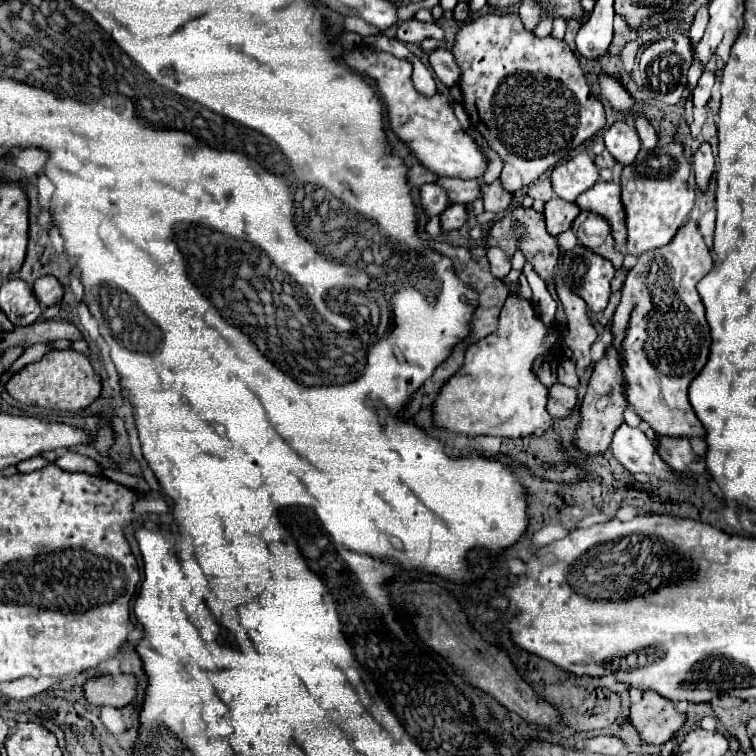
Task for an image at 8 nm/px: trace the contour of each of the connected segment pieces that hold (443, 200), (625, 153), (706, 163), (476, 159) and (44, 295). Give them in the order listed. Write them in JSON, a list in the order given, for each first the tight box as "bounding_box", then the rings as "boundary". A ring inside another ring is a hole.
[{"bounding_box":[420,183,448,217],"boundary":[[[432,183],[432,185],[422,185],[422,187],[420,187],[420,205],[422,205],[426,217],[440,215],[440,213],[448,207],[446,191],[444,191],[442,187],[438,187],[436,183]]]},{"bounding_box":[604,121,640,167],"boundary":[[[616,121],[606,133],[604,133],[604,141],[606,141],[606,149],[610,151],[610,155],[616,159],[616,163],[620,163],[622,167],[630,165],[638,151],[640,151],[640,139],[638,133],[632,125],[628,125],[626,121]]]},{"bounding_box":[692,143,716,191],"boundary":[[[702,143],[700,149],[692,155],[692,169],[694,169],[694,175],[696,175],[696,183],[702,191],[706,189],[708,179],[714,171],[714,163],[716,163],[716,157],[714,157],[708,143]]]},{"bounding_box":[342,49,486,180],"boundary":[[[350,49],[342,55],[342,61],[356,73],[366,75],[376,81],[378,93],[382,95],[386,107],[390,109],[390,129],[394,135],[408,145],[414,157],[438,177],[454,177],[463,180],[477,179],[486,169],[486,157],[476,147],[476,143],[462,131],[458,119],[450,109],[446,95],[438,93],[434,97],[422,97],[416,93],[410,75],[412,65],[392,53],[372,51],[372,49]]]},{"bounding_box":[32,275,64,305],"boundary":[[[44,275],[44,277],[36,279],[32,289],[38,295],[38,301],[44,303],[44,305],[60,303],[62,297],[64,297],[64,287],[62,287],[62,283],[54,275]]]}]

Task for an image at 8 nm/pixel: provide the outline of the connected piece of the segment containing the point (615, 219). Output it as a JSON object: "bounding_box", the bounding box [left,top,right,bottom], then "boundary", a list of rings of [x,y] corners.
{"bounding_box":[576,181,626,247],"boundary":[[[598,181],[594,187],[590,187],[582,197],[576,199],[576,205],[582,211],[592,211],[602,215],[610,227],[612,237],[618,247],[626,243],[626,223],[622,213],[622,201],[620,201],[620,185],[614,181]]]}

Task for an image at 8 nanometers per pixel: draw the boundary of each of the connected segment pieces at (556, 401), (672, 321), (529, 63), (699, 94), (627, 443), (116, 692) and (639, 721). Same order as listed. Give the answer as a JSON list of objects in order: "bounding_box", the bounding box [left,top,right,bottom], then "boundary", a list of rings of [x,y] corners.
[{"bounding_box":[548,383,576,417],"boundary":[[[554,383],[548,387],[548,413],[552,417],[566,417],[576,405],[576,389]]]},{"bounding_box":[622,219,712,437],"boundary":[[[686,219],[686,223],[678,229],[676,237],[668,245],[664,245],[660,251],[650,251],[638,257],[638,263],[628,271],[626,281],[624,281],[624,285],[634,285],[634,297],[638,291],[648,289],[644,295],[638,295],[636,305],[630,313],[626,337],[622,341],[624,395],[626,395],[626,401],[630,403],[630,409],[636,411],[636,415],[642,421],[646,421],[658,435],[704,437],[704,427],[688,403],[688,385],[708,359],[710,333],[708,333],[708,323],[704,317],[704,305],[696,293],[696,283],[710,269],[712,269],[712,257],[704,243],[704,237],[700,235],[696,221]]]},{"bounding_box":[452,13,606,193],"boundary":[[[486,13],[466,21],[456,35],[452,55],[462,73],[458,87],[464,97],[466,113],[472,123],[478,123],[478,133],[486,139],[488,147],[504,161],[500,181],[508,193],[534,183],[546,169],[562,161],[606,123],[604,107],[590,91],[578,57],[564,41],[552,37],[536,39],[522,27],[518,13]]]},{"bounding_box":[694,71,714,107],"boundary":[[[704,71],[698,85],[696,85],[696,97],[694,97],[694,105],[696,107],[704,107],[710,99],[710,91],[714,85],[714,73],[712,71]]]},{"bounding_box":[610,423,676,479],"boundary":[[[622,423],[612,437],[610,451],[614,459],[630,473],[648,473],[658,479],[676,479],[672,469],[656,455],[652,441],[636,427]]]},{"bounding_box":[84,675,138,707],"boundary":[[[100,675],[94,679],[88,679],[84,685],[86,699],[92,705],[114,705],[124,707],[136,699],[138,691],[138,679],[136,675]]]},{"bounding_box":[630,691,684,745],"boundary":[[[646,691],[644,697],[630,707],[630,723],[644,743],[662,745],[682,727],[684,715],[674,709],[672,701],[666,701],[654,691]]]}]

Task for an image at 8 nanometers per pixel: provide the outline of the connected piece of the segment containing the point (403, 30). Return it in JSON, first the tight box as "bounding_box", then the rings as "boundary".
{"bounding_box":[398,19,442,43],"boundary":[[[408,19],[398,29],[398,39],[402,43],[420,43],[424,37],[442,41],[442,29],[436,23],[422,23],[418,19]]]}

